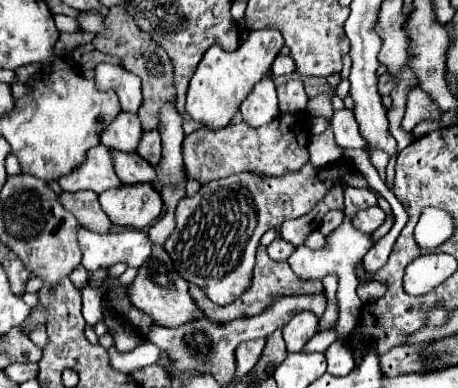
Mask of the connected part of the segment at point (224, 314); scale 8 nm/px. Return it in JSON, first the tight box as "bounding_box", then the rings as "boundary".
{"bounding_box":[189,245,323,323],"boundary":[[[259,245],[257,249],[257,265],[255,265],[255,271],[253,271],[253,283],[251,283],[251,289],[247,289],[247,293],[243,293],[243,297],[235,299],[231,305],[225,305],[225,307],[219,307],[219,305],[213,305],[213,301],[207,299],[207,295],[203,293],[203,289],[199,289],[197,285],[189,285],[189,293],[191,297],[197,301],[197,305],[203,309],[203,313],[207,313],[209,319],[213,319],[215,323],[229,323],[233,319],[241,319],[241,317],[253,317],[253,315],[259,315],[267,309],[269,305],[269,299],[273,295],[301,295],[301,293],[321,293],[323,291],[323,283],[321,281],[297,281],[297,277],[291,273],[291,267],[289,263],[279,263],[279,261],[271,261],[269,255],[267,255],[267,247]]]}

